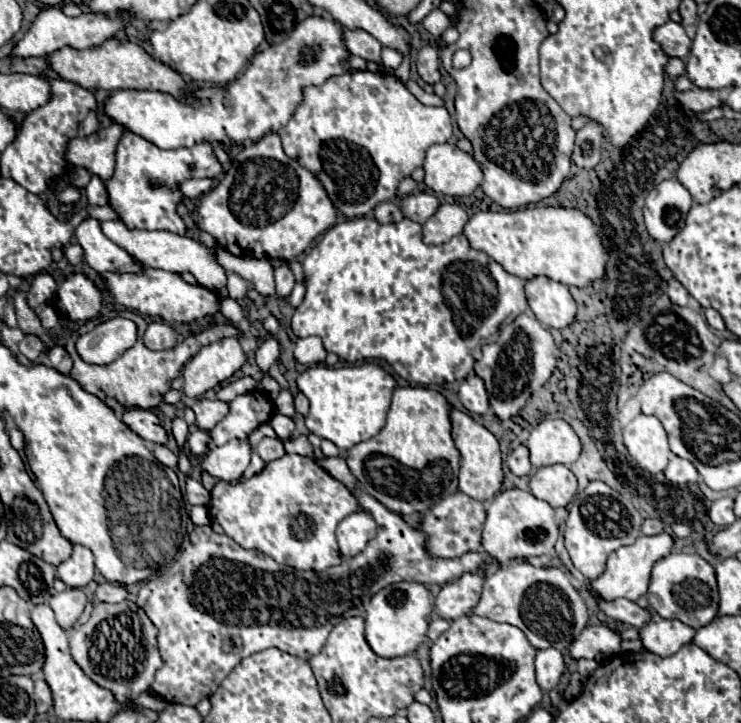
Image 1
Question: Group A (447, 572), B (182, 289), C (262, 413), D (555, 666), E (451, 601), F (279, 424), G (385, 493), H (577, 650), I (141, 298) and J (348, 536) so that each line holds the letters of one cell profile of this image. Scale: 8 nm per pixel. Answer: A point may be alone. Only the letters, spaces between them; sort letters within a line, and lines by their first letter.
A
B I
C
D
E
F
G
H
J

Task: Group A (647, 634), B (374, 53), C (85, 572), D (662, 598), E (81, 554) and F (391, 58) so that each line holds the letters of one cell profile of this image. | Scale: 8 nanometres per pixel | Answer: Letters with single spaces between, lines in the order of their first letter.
A
B
C E
D
F

